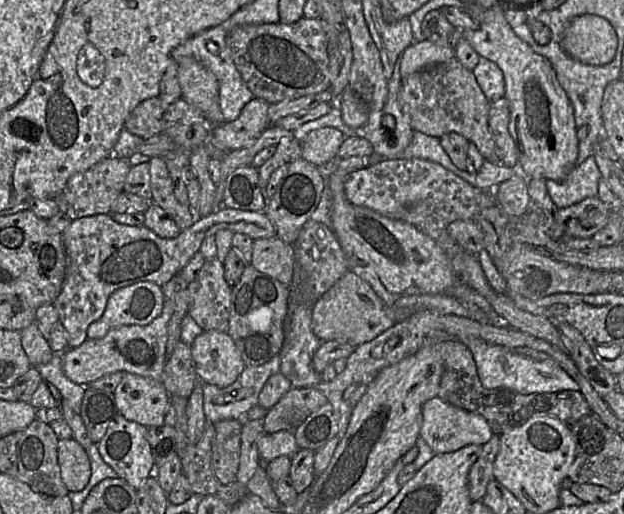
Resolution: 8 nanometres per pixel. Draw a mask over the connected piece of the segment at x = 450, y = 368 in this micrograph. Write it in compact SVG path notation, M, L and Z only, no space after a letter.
M448 340L437 343L436 349L444 361L444 372L437 397L456 407L483 416L495 435L520 426L534 416L547 415L567 422L591 414L590 407L580 391L523 395L506 388L487 389L480 382L473 355L465 344L458 340Z

